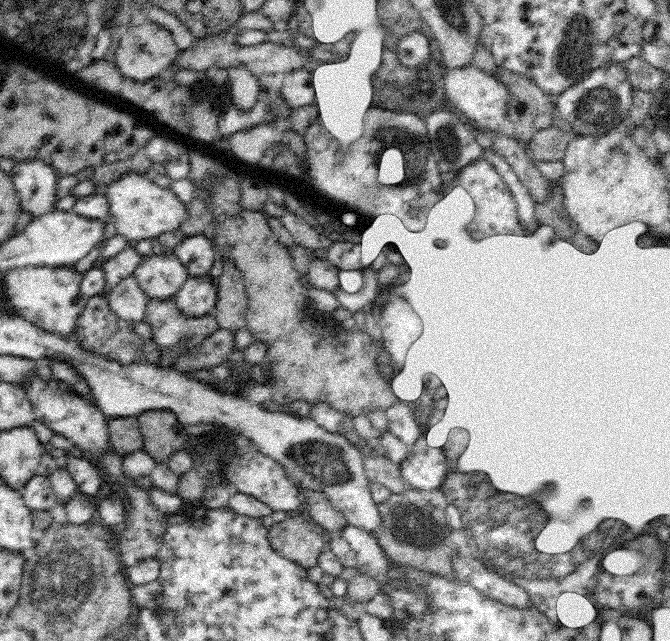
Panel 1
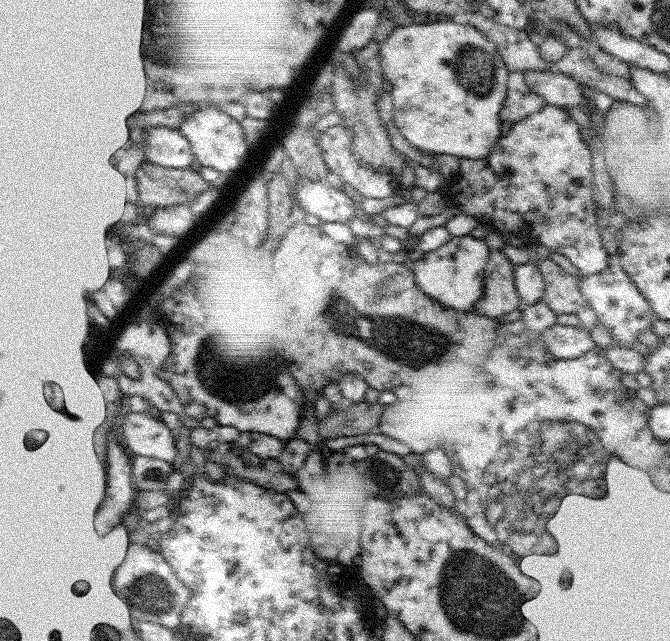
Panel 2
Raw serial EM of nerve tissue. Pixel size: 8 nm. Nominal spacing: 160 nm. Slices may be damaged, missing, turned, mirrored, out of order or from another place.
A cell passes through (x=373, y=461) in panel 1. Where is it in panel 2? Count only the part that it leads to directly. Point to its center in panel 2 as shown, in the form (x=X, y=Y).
(x=362, y=418)

